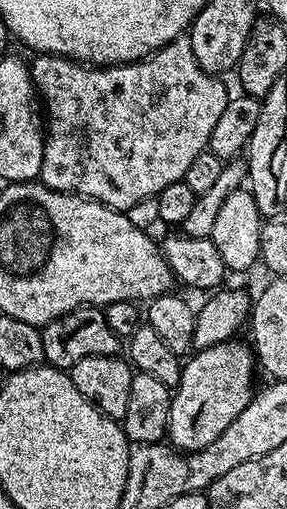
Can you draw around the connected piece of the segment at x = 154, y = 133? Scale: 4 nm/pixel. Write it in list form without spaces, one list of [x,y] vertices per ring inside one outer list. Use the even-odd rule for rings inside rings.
[[[183,36],[172,40],[164,48],[154,51],[149,58],[140,62],[123,62],[120,66],[91,66],[75,62],[72,58],[65,58],[59,54],[35,53],[34,59],[29,59],[30,78],[34,82],[34,88],[41,105],[44,107],[44,160],[42,161],[42,173],[40,181],[50,190],[59,190],[62,194],[76,194],[80,198],[89,198],[92,202],[99,202],[102,206],[111,206],[114,210],[125,212],[137,201],[145,197],[157,198],[158,193],[168,184],[176,184],[183,181],[188,172],[188,164],[200,156],[202,150],[207,149],[212,136],[212,128],[220,112],[224,112],[228,91],[221,77],[204,72],[200,64],[196,64],[196,56],[192,52],[192,44],[189,37]]]

